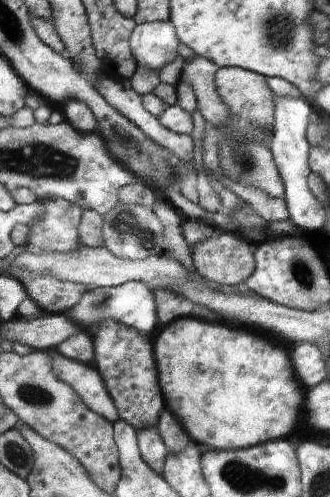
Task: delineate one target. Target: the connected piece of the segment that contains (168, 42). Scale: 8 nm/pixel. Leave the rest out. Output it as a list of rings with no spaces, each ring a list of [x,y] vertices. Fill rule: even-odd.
[[[171,20],[136,24],[129,38],[129,47],[136,63],[157,72],[178,55],[177,45],[178,37]]]

